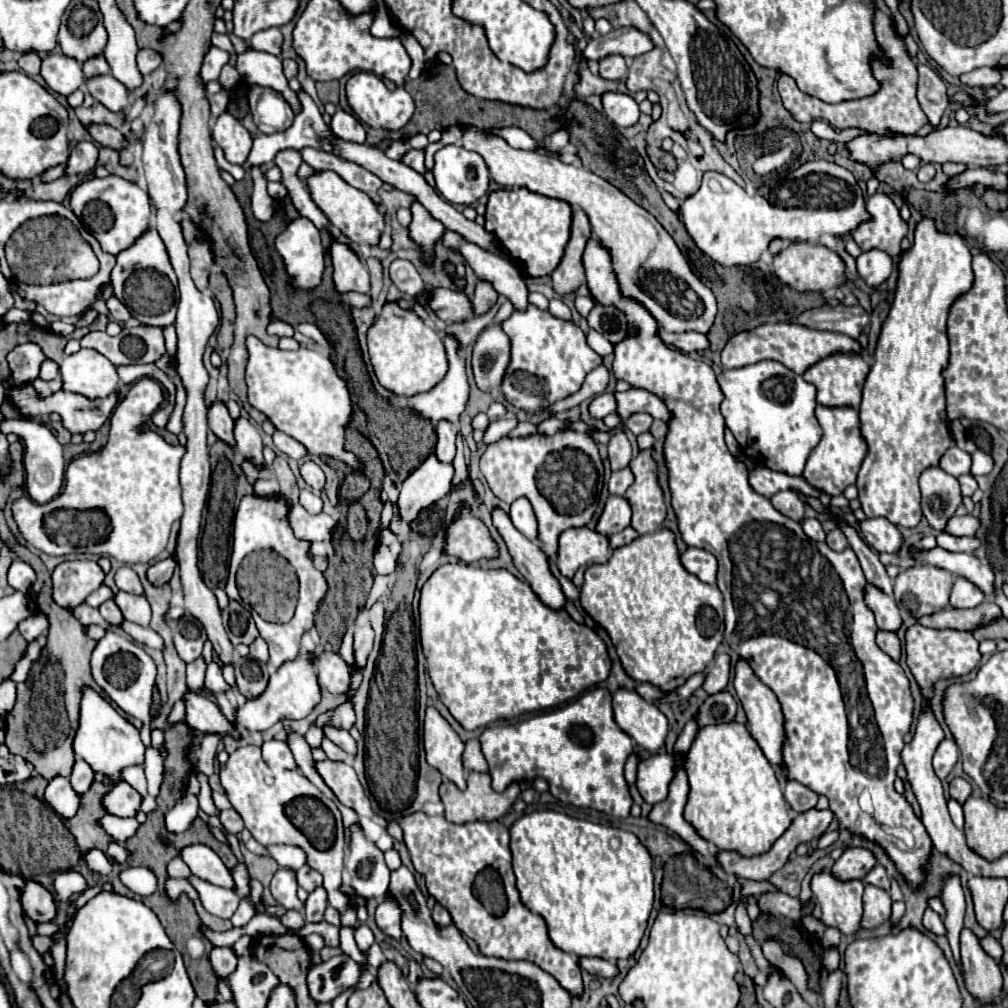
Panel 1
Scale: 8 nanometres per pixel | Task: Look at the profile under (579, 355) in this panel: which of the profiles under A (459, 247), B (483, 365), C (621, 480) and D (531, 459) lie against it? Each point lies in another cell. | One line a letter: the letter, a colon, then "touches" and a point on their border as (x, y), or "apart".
A: touches (520, 308)
B: touches (509, 353)
C: apart
D: apart

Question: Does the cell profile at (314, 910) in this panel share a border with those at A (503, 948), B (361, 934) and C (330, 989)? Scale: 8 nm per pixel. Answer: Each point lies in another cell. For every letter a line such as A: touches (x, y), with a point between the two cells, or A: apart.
A: apart
B: apart
C: apart

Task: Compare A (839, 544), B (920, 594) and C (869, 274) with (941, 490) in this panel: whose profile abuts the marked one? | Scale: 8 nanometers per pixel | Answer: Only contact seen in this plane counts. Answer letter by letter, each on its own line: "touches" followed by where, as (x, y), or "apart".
A: apart
B: apart
C: apart

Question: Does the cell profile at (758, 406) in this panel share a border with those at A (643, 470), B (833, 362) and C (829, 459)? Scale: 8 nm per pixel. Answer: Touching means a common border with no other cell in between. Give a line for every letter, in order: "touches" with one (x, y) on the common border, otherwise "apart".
A: apart
B: touches (813, 386)
C: touches (819, 439)

